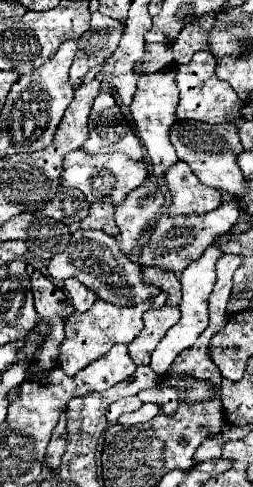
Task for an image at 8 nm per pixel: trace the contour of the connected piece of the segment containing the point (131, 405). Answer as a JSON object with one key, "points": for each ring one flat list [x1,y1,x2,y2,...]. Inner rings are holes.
{"points":[[124,397,124,399,118,399,118,401,114,401,108,409,106,409,106,419,110,421,110,423,114,423,116,419,118,419,118,415,122,415,122,413,126,413,126,411,136,411,136,409,140,409,140,399,138,397]]}

